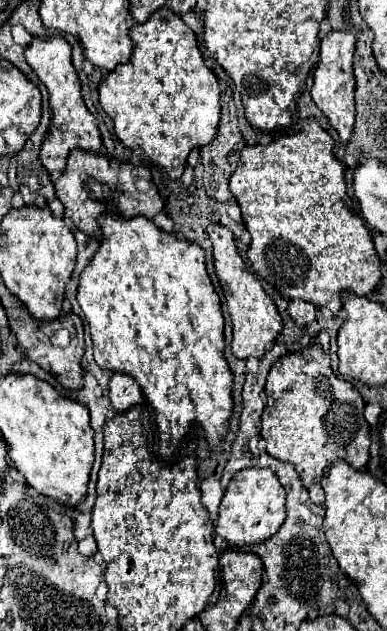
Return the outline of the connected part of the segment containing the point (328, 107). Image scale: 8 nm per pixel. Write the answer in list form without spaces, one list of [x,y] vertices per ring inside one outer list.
[[[330,31],[326,37],[320,39],[320,61],[314,69],[314,83],[312,83],[312,99],[318,105],[318,109],[324,111],[330,125],[338,131],[342,143],[346,143],[352,135],[352,125],[356,117],[354,107],[354,73],[352,73],[352,61],[354,61],[354,49],[356,49],[356,35],[352,31]]]

